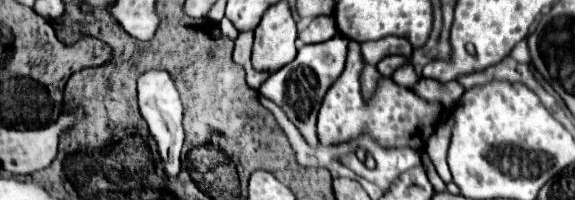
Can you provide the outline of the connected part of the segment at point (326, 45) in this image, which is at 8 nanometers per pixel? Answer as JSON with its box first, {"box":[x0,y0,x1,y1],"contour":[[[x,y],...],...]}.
{"box":[260,35,348,145],"contour":[[[336,35],[330,41],[316,43],[316,45],[304,45],[298,49],[298,55],[292,63],[284,65],[282,69],[270,73],[270,77],[262,83],[260,93],[280,105],[286,115],[294,121],[294,125],[300,129],[300,133],[308,139],[310,145],[318,143],[316,137],[316,115],[320,109],[320,101],[328,87],[336,81],[336,77],[344,71],[346,63],[346,49],[348,49],[348,39],[344,35]]]}

